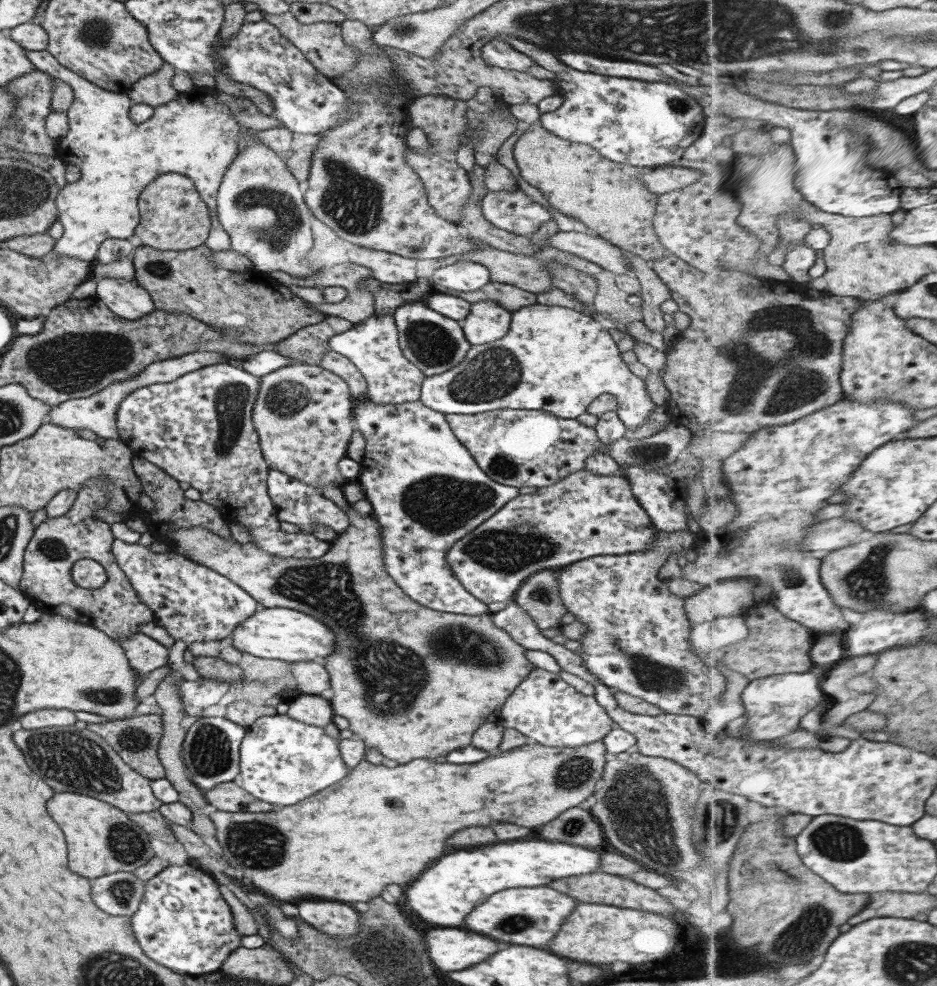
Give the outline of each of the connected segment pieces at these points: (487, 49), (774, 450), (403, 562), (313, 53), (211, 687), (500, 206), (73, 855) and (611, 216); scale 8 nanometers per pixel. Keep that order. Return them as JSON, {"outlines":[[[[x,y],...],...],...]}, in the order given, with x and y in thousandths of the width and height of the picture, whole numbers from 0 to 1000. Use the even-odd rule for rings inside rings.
{"outlines":[[[[524,40],[513,46],[513,61],[521,67],[530,67],[530,69],[551,71],[552,73],[559,73],[561,69],[573,65],[560,55],[531,40]]],[[[901,404],[878,414],[869,420],[854,424],[844,430],[814,433],[806,437],[792,453],[783,454],[775,450],[767,467],[767,476],[762,490],[773,490],[780,496],[781,507],[789,514],[789,523],[774,535],[743,540],[737,556],[744,560],[742,568],[727,569],[727,584],[731,588],[748,593],[766,602],[776,601],[784,592],[784,586],[808,586],[806,590],[818,590],[824,596],[823,608],[840,627],[858,633],[867,641],[895,643],[902,641],[908,633],[902,629],[900,619],[891,613],[886,598],[883,598],[874,586],[876,563],[857,559],[857,547],[863,534],[870,534],[872,518],[880,516],[883,507],[900,494],[906,484],[917,476],[934,456],[959,440],[967,439],[980,428],[977,427],[977,414],[954,406],[934,406],[933,408],[914,408]]],[[[387,404],[377,409],[375,420],[377,420],[375,423],[377,436],[385,438],[387,446],[390,446],[390,459],[382,469],[384,479],[380,488],[387,494],[390,506],[392,506],[396,512],[396,523],[398,523],[400,527],[402,527],[402,531],[407,533],[406,554],[407,560],[409,560],[410,580],[413,580],[413,584],[430,598],[430,602],[434,602],[441,611],[445,611],[445,613],[454,615],[454,617],[469,621],[479,621],[481,623],[498,623],[498,625],[511,625],[511,623],[521,622],[519,613],[515,613],[515,611],[503,604],[503,602],[492,594],[492,591],[488,589],[483,579],[481,579],[481,575],[479,575],[477,569],[475,569],[475,560],[477,560],[488,548],[491,548],[496,542],[503,540],[507,533],[511,533],[519,525],[522,525],[526,520],[530,519],[530,517],[537,515],[537,512],[540,512],[541,508],[545,507],[545,505],[550,505],[550,502],[554,502],[553,497],[550,494],[539,493],[520,485],[520,482],[509,473],[503,460],[501,460],[498,455],[486,444],[486,441],[481,438],[480,432],[475,428],[474,420],[464,419],[462,416],[456,415],[449,408],[399,410],[395,408],[395,406]]],[[[306,11],[302,14],[285,14],[280,13],[281,21],[293,26],[298,34],[306,39],[308,43],[332,64],[337,74],[354,81],[356,78],[363,77],[369,71],[377,68],[377,64],[383,60],[381,51],[377,51],[375,47],[370,47],[364,39],[362,24],[355,22],[334,22],[332,24],[323,24],[317,21],[313,15]]],[[[221,688],[209,691],[193,689],[189,695],[189,704],[193,708],[197,724],[211,729],[219,726],[217,720],[221,716],[232,714],[243,698],[244,692],[232,692],[232,690],[221,690]]],[[[552,193],[546,197],[541,194],[520,194],[520,197],[517,197],[513,202],[512,212],[515,221],[528,231],[534,231],[552,239],[564,240],[573,234],[580,225],[589,223],[588,217],[582,210],[570,205],[556,193]]],[[[69,803],[50,811],[50,826],[69,848],[72,880],[82,888],[101,891],[125,884],[142,884],[164,868],[158,846],[133,825],[115,814]]],[[[575,120],[554,140],[549,141],[546,159],[554,178],[575,195],[601,219],[617,223],[654,249],[692,268],[714,260],[699,237],[696,221],[702,198],[686,190],[680,178],[687,169],[654,164],[637,156],[626,146],[601,142],[584,134]]]]}

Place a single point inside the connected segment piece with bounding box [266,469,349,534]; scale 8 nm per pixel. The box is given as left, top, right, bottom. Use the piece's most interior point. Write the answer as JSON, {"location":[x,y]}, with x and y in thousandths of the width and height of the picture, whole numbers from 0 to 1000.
{"location":[315,509]}

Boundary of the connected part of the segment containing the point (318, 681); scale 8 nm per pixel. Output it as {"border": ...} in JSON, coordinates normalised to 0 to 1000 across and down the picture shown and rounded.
{"border":[[[319,670],[308,672],[308,682],[315,688],[319,702],[326,705],[340,705],[344,700],[351,698],[351,684],[343,670]]]}

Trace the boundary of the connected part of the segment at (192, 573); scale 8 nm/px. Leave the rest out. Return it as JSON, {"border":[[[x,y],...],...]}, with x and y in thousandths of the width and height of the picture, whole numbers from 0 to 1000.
{"border":[[[122,548],[118,554],[123,570],[136,584],[150,613],[163,621],[168,635],[199,654],[204,651],[223,651],[240,648],[255,630],[272,620],[272,609],[243,586],[228,578],[202,568],[179,557],[165,561],[148,552]]]}

